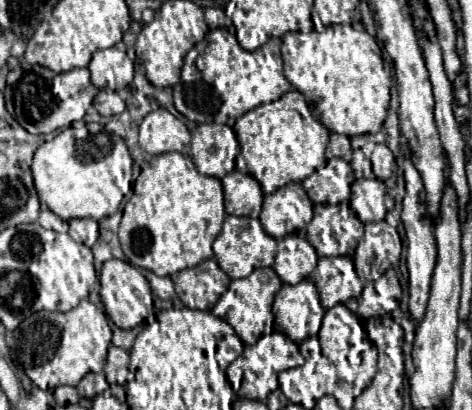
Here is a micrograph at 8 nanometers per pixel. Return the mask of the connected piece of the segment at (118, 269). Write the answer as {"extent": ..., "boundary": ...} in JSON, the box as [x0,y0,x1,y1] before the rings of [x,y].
{"extent":[100,258,155,329],"boundary":[[[116,258],[104,262],[102,274],[100,274],[100,284],[102,284],[100,298],[102,298],[104,310],[118,328],[132,329],[134,326],[146,325],[155,320],[153,295],[150,286],[148,286],[148,280],[130,262],[116,260]]]}

